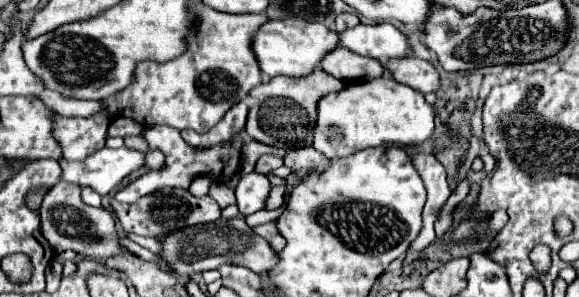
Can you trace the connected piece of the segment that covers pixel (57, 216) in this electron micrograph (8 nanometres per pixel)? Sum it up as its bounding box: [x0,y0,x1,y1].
[41,181,127,261]

